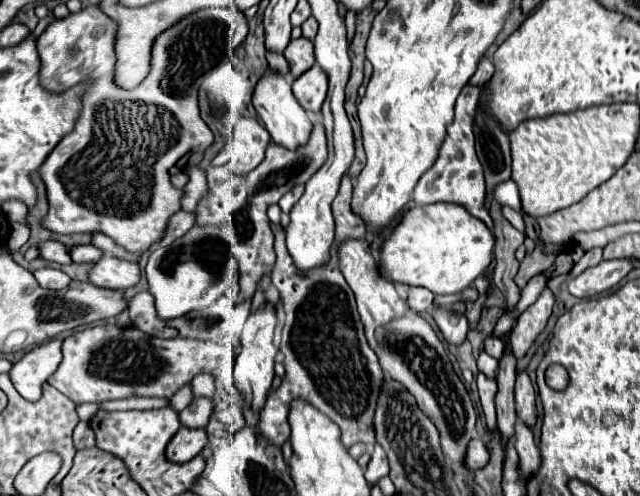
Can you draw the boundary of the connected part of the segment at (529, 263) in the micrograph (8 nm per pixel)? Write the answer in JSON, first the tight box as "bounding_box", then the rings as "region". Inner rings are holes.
{"bounding_box":[515,247,555,287],"region":[[[535,247],[533,255],[529,255],[529,257],[525,257],[525,259],[521,261],[519,273],[515,275],[515,283],[517,283],[519,287],[525,287],[525,283],[527,283],[533,275],[537,275],[537,273],[541,273],[543,269],[551,267],[553,261],[555,261],[555,257],[547,257],[547,255],[543,255],[543,251],[541,251],[539,247]]]}

